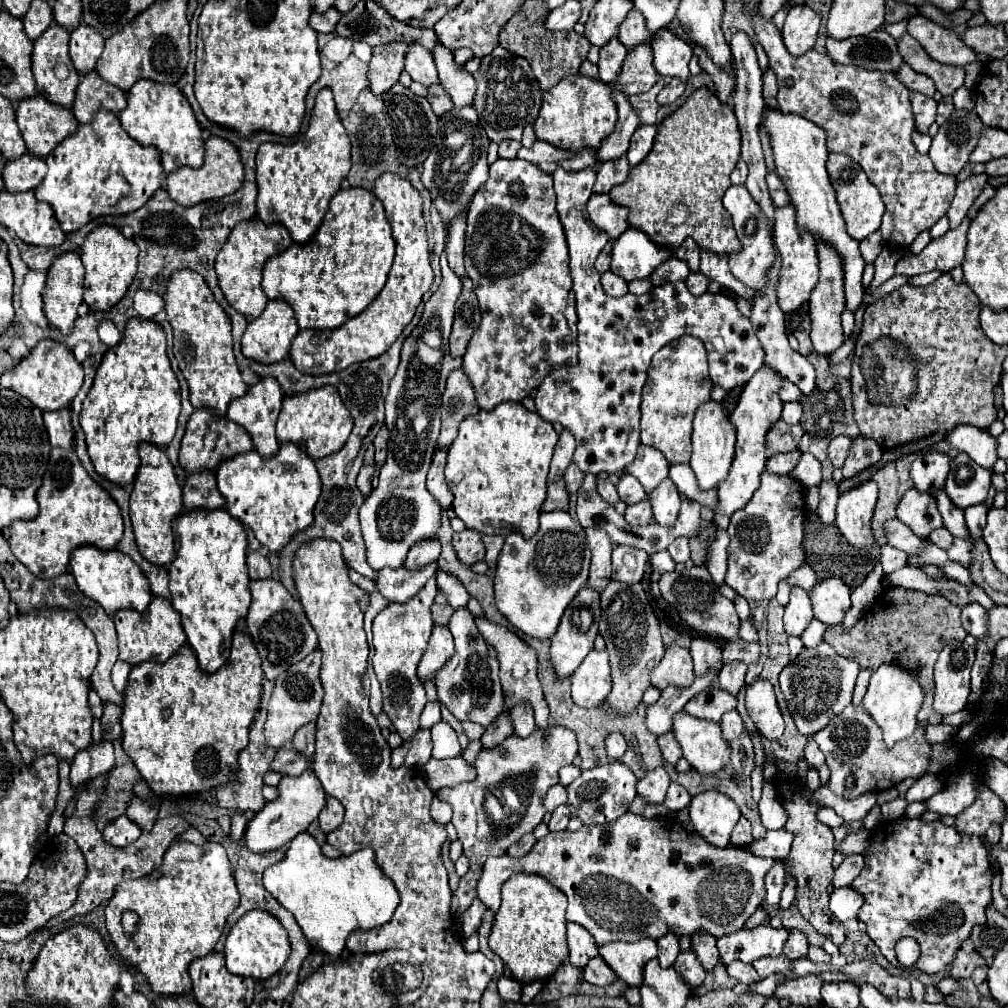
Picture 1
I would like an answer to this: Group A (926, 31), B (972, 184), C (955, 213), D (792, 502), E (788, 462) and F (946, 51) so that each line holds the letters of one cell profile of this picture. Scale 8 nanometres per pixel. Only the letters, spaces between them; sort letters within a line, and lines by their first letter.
A F
B C
D
E

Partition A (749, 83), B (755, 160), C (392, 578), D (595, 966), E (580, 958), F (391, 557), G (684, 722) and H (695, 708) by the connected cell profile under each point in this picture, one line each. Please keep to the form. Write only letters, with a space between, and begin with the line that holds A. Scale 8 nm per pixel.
A B
C
D
E
F
G
H

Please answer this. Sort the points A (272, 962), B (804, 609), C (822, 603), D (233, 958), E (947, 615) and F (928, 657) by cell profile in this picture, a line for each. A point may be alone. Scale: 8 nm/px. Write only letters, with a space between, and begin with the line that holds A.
A D
B
C
E F

